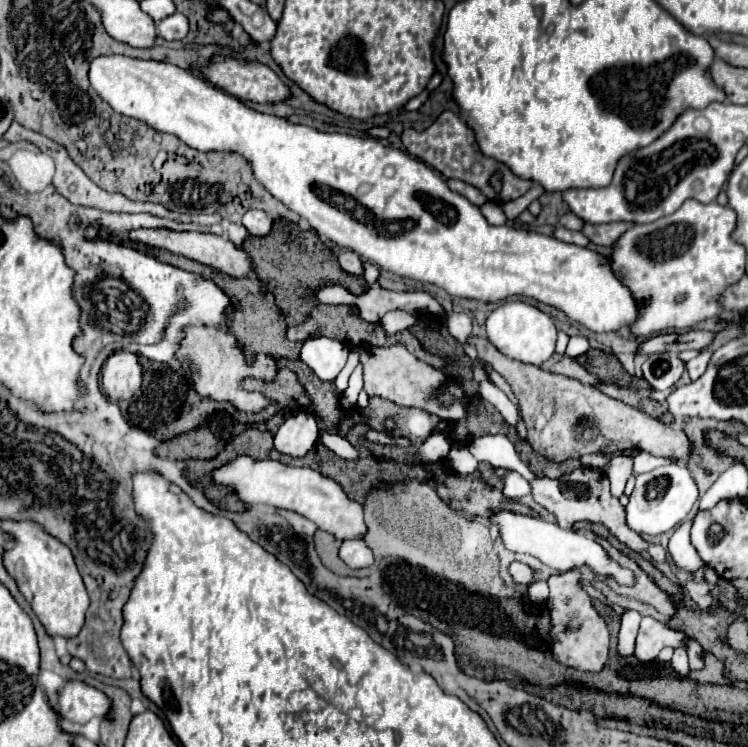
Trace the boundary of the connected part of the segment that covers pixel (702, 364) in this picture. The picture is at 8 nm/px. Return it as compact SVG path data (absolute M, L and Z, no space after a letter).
M704 348L696 358L692 358L690 362L686 362L686 370L688 370L688 374L690 374L692 380L698 380L706 372L710 356L712 356L712 352L708 348Z

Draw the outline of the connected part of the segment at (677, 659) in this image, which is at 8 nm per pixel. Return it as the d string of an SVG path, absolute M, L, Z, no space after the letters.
M676 648L674 656L672 656L672 668L682 676L688 676L688 672L690 672L690 668L686 666L686 660L688 660L688 656L686 656L684 648Z

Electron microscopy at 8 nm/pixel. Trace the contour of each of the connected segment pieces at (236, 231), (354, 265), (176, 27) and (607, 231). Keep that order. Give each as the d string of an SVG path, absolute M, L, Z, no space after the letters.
M226 224L226 236L234 242L234 244L242 244L244 238L248 236L248 230L242 224Z
M346 250L346 252L338 254L338 262L340 262L340 266L342 266L346 272L350 272L350 274L358 274L358 276L364 274L364 262L362 262L362 258L360 258L356 252Z
M174 12L158 24L158 36L164 40L182 40L188 34L188 20Z
M586 224L582 234L586 234L590 238L590 242L604 246L604 248L612 248L612 244L616 244L616 240L634 224Z

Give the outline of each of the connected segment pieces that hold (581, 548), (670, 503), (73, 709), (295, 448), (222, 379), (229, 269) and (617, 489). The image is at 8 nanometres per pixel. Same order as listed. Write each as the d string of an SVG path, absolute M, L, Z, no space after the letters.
M500 510L500 512L494 512L490 518L488 518L490 526L494 532L498 532L498 538L504 542L504 546L512 552L524 552L524 554L530 554L534 558L538 558L542 564L550 566L552 570L556 572L566 572L574 566L582 566L582 564L588 564L590 568L594 568L594 572L598 574L608 574L608 576L614 576L616 582L620 584L632 584L632 572L626 570L626 568L620 568L608 554L606 550L578 534L578 532L572 532L572 530L564 530L560 528L558 524L554 522L546 522L546 520L540 520L540 518L534 518L534 516L524 516L524 514L516 514L516 512L510 512L510 510Z
M672 462L672 464L660 466L652 472L636 476L636 486L626 506L626 522L638 534L656 536L656 534L668 532L688 516L696 498L698 498L698 486L694 484L694 478L684 464Z
M68 680L58 694L58 712L62 718L86 724L90 718L104 718L110 712L110 700L80 680Z
M296 412L280 426L274 448L293 457L306 456L318 440L318 424L310 412Z
M186 326L184 338L178 344L176 360L188 370L188 376L194 382L194 388L200 396L208 396L212 400L232 402L242 412L258 412L268 406L268 400L262 394L246 392L240 388L240 380L252 376L260 380L272 380L276 372L276 360L270 354L256 354L252 362L246 362L240 354L236 340L228 336L222 328L204 328L204 326Z
M134 228L126 234L126 238L136 240L136 242L144 242L148 246L156 246L156 248L164 248L170 250L174 254L182 254L190 260L196 260L200 264L206 264L218 272L224 272L228 276L250 276L252 274L252 264L246 256L246 252L238 246L234 246L228 238L224 236L216 236L216 234L208 234L208 232L176 232L170 228Z
M614 456L610 464L610 472L608 472L608 478L612 484L612 496L620 498L624 494L624 486L630 474L632 474L632 460L624 456Z

